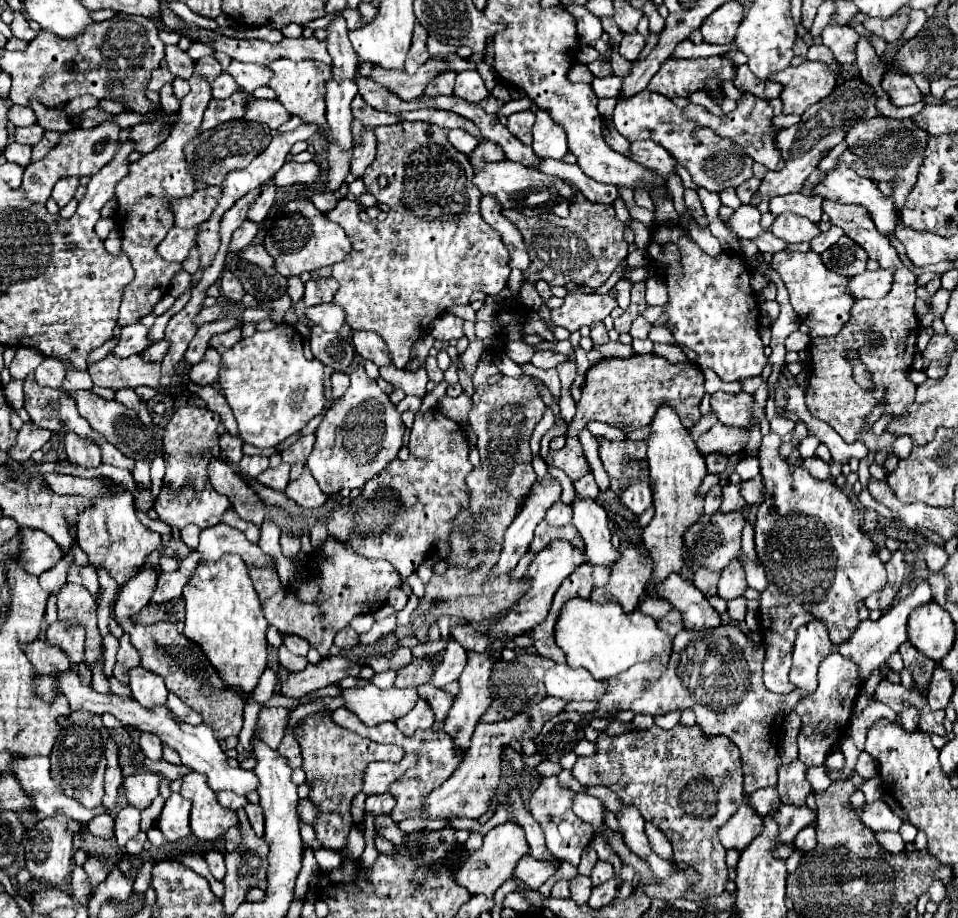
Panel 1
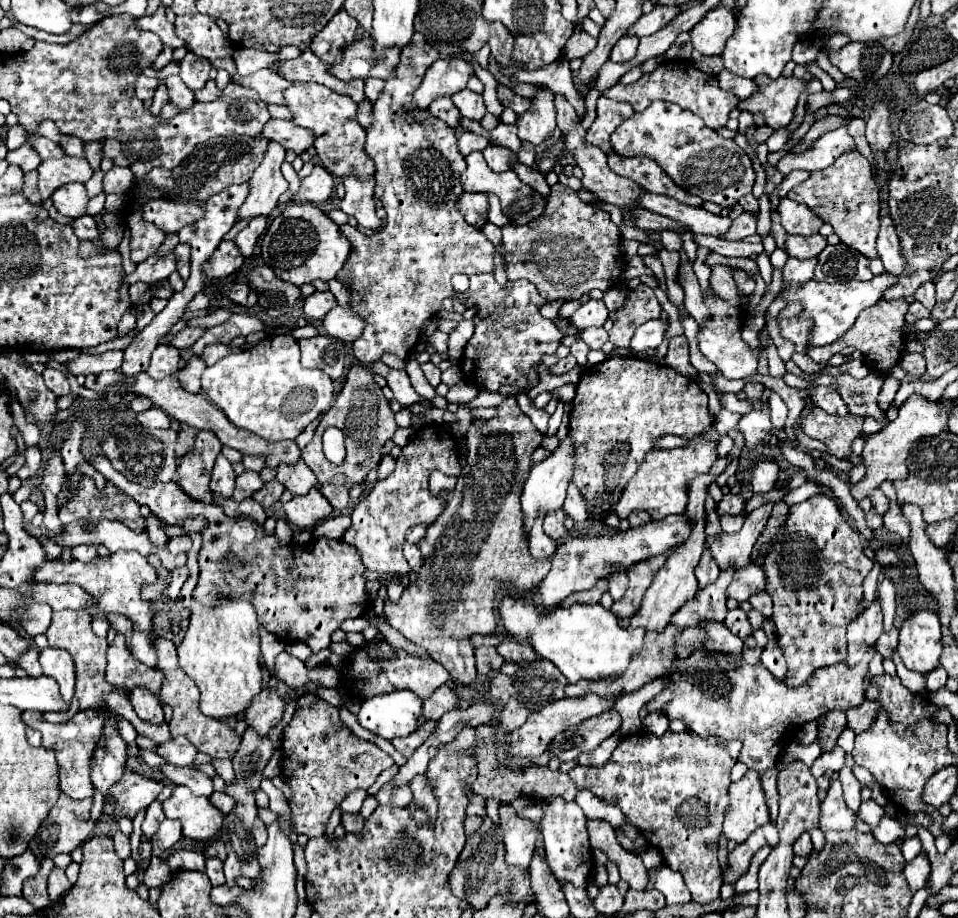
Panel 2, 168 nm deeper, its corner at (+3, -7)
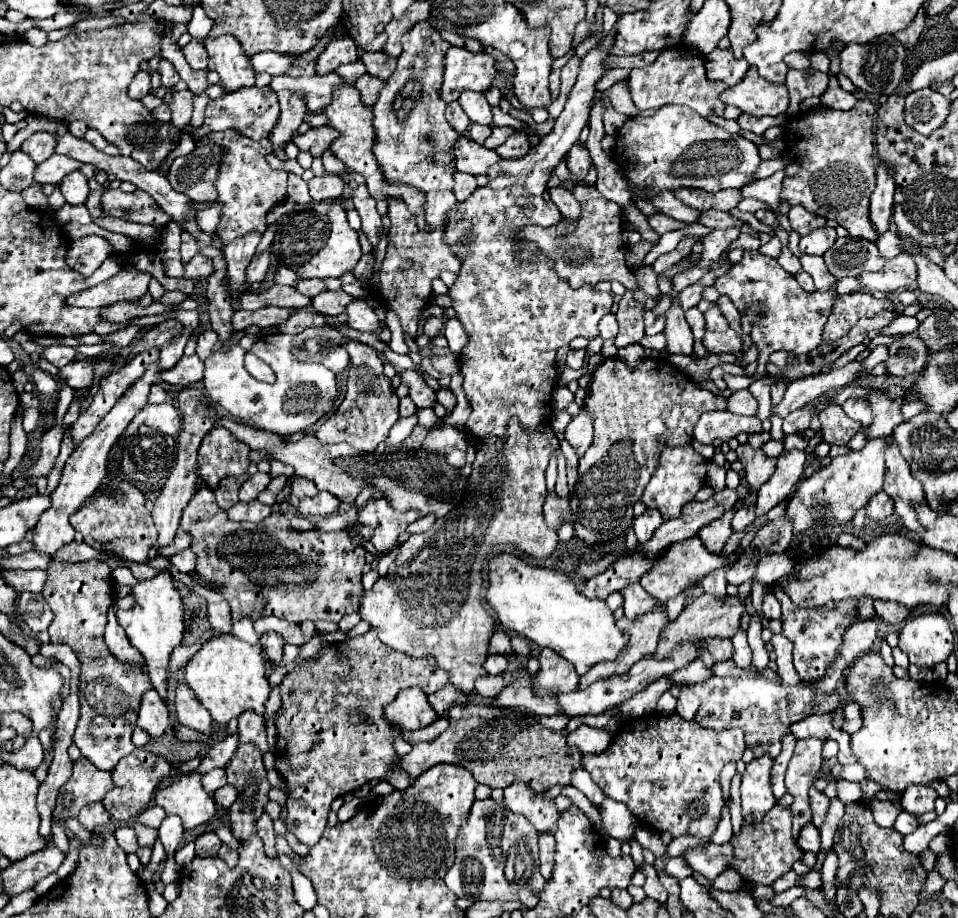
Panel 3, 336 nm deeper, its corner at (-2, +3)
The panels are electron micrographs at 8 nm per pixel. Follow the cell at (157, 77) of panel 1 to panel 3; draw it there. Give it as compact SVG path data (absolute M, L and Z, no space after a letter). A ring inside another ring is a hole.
M140 70L140 72L134 76L134 80L130 82L128 96L136 98L136 100L142 100L142 98L144 98L148 92L150 92L150 74Z

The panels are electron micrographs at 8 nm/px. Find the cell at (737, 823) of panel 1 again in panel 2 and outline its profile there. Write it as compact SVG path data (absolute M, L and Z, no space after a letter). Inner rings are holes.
M749 770L729 788L729 808L723 822L723 832L729 840L741 844L757 830L757 826L765 826L767 822L771 822L771 818L761 788L761 778Z

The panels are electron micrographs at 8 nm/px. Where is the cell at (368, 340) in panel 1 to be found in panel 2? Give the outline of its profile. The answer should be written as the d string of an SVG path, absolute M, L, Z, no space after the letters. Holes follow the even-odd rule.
M373 362L373 364L369 364L369 370L375 372L375 374L381 374L381 376L387 380L387 384L389 384L389 388L391 388L395 400L397 400L403 408L409 408L409 406L413 406L413 404L419 402L419 394L413 390L413 386L411 386L409 376L407 376L405 370L393 370L393 368L385 366L383 362Z

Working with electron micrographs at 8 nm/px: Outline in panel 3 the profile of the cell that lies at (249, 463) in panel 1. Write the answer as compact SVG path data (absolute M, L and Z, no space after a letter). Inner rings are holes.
M256 472L254 476L250 476L242 486L240 486L240 500L242 502L248 502L248 500L254 500L270 482L270 476L268 474L262 474L262 472Z

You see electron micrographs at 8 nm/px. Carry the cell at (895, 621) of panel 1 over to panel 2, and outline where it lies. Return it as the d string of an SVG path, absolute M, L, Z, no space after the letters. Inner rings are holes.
M871 646L859 666L847 668L841 662L829 668L821 668L815 670L807 684L789 688L785 682L773 678L773 674L763 664L751 666L745 660L739 660L739 668L731 670L727 654L699 650L687 660L675 660L679 672L673 674L673 678L667 678L665 690L647 706L649 712L665 712L669 720L681 718L687 728L701 738L717 736L725 740L741 740L745 748L738 761L763 776L763 772L778 761L779 752L783 750L783 740L787 744L791 734L805 722L817 720L831 710L855 708L865 700L863 678L867 676L867 664L875 652L875 646Z

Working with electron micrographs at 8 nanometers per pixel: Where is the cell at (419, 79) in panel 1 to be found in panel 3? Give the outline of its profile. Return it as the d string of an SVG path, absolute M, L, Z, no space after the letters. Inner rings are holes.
M450 48L444 58L444 82L440 98L444 102L458 100L464 90L484 92L490 88L496 66L488 54L472 54L466 48Z

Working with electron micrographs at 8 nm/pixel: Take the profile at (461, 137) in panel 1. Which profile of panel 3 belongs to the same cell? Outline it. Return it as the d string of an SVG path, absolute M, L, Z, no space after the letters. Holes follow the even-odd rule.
M470 124L468 128L468 138L478 142L478 144L484 144L484 140L490 136L492 128L490 126L482 126L482 124Z

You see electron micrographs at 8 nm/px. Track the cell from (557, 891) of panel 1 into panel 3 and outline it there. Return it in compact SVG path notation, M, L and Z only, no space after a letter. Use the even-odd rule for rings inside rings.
M540 834L538 838L538 848L540 848L540 870L546 880L552 876L554 868L554 836L552 834Z

